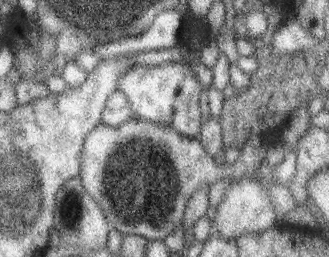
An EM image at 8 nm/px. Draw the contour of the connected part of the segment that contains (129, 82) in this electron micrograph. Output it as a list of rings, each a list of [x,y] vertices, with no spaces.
[[[176,62],[161,63],[154,66],[139,64],[133,66],[117,79],[116,90],[123,93],[129,103],[132,117],[139,120],[147,120],[148,124],[166,126],[178,132],[181,136],[193,139],[200,131],[201,115],[199,112],[199,92],[201,86],[198,84],[193,70],[187,64]]]

